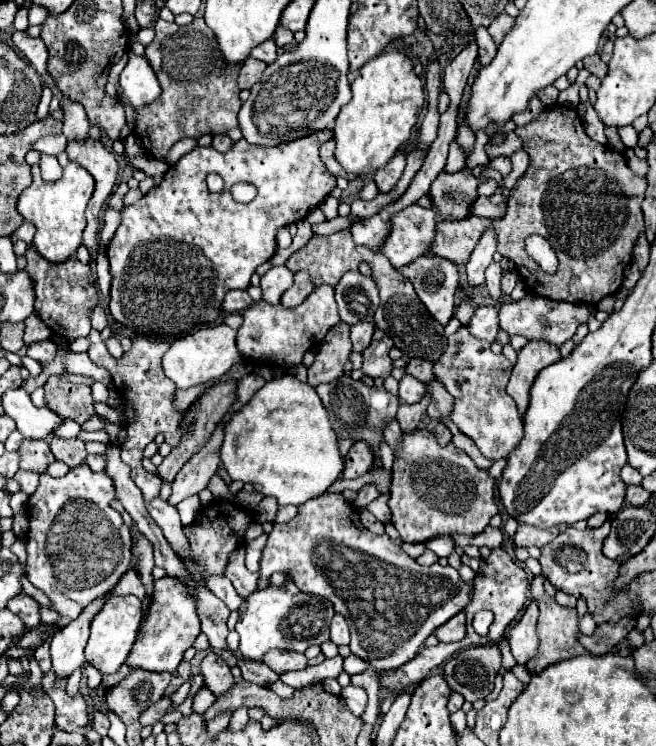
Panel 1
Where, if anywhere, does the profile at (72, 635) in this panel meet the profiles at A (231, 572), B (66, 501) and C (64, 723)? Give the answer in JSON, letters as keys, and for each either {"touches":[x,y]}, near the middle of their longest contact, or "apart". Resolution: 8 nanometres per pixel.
{"A":"apart","B":{"touches":[81,611]},"C":{"touches":[55,677]}}

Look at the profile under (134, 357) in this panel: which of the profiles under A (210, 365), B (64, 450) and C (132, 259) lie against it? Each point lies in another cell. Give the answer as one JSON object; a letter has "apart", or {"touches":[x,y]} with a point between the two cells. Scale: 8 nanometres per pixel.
{"A":{"touches":[163,370]},"B":"apart","C":{"touches":[148,337]}}

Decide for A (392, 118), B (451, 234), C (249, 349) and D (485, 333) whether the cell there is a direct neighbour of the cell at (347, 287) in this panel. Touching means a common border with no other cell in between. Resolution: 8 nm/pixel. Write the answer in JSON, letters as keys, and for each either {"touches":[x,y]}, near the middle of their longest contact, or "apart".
{"A":"apart","B":"apart","C":{"touches":[336,304]},"D":"apart"}

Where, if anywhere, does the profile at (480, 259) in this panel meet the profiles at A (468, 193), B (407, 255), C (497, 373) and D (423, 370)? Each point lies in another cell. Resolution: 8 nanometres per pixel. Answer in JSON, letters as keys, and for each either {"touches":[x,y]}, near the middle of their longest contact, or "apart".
{"A":"apart","B":"apart","C":"apart","D":"apart"}

